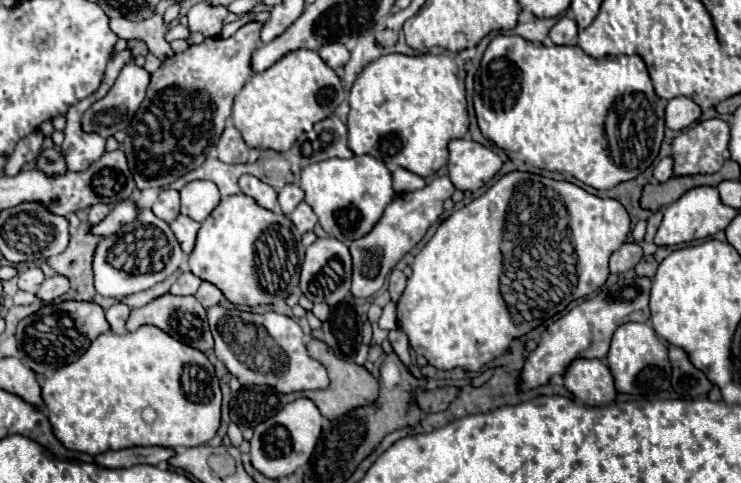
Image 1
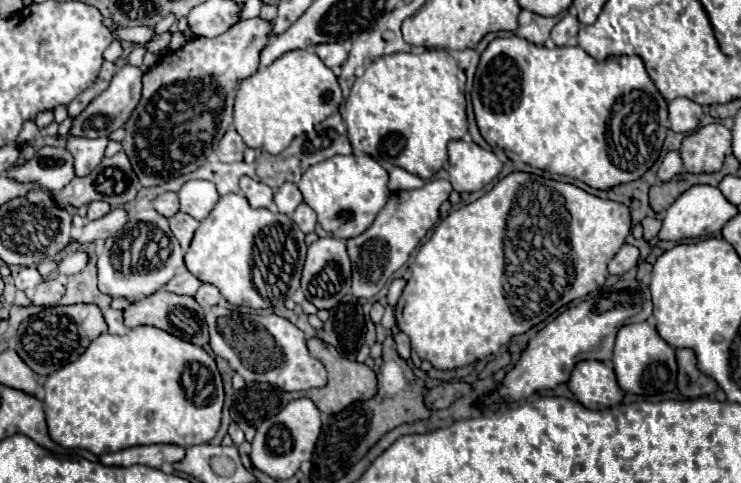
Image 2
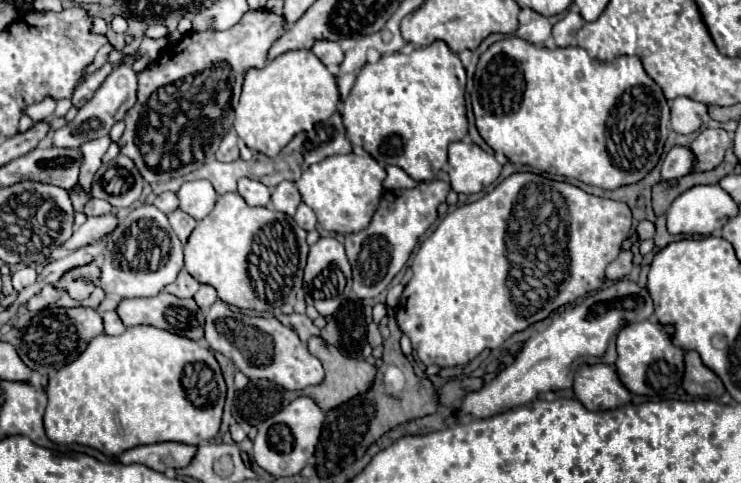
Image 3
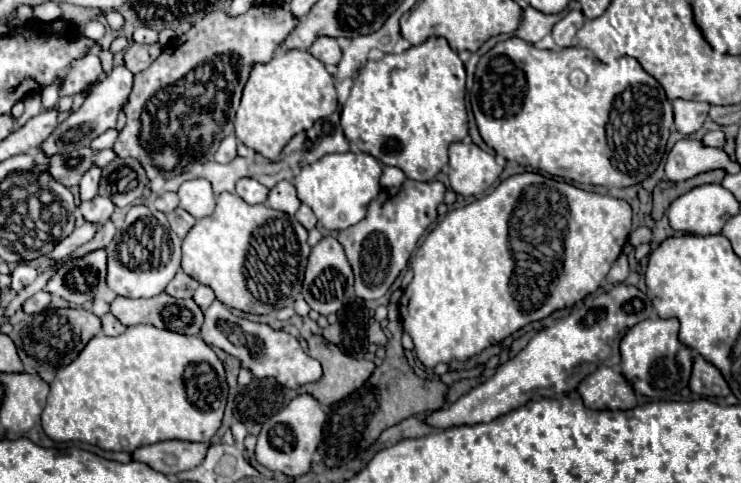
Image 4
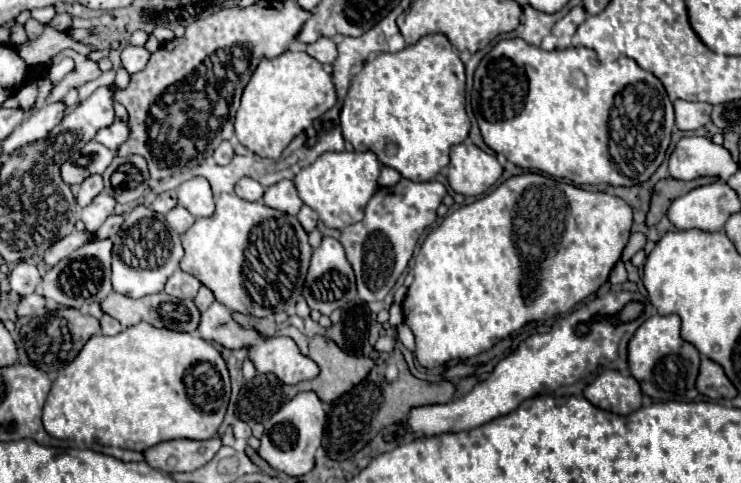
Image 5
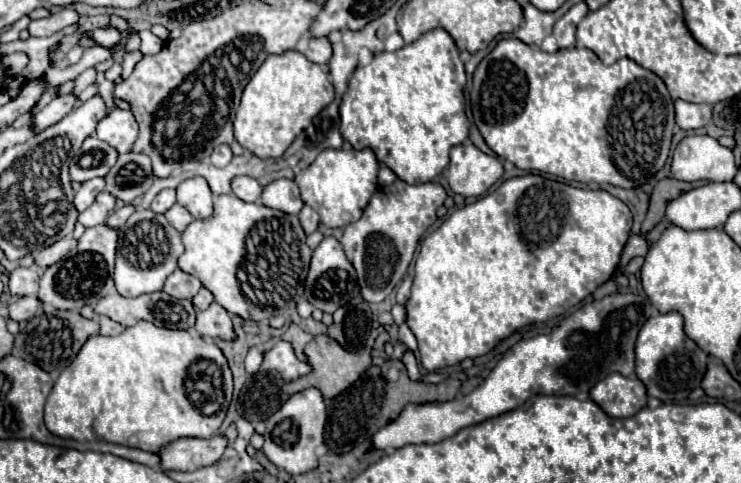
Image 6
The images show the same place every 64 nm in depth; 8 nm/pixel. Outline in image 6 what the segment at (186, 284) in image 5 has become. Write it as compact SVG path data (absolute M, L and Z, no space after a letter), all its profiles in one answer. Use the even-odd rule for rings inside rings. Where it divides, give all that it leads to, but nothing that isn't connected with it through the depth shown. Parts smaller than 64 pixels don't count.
M180 268L164 284L164 292L166 294L170 294L174 298L188 298L188 300L194 298L200 288L202 288L200 280L196 280L194 276L182 272Z

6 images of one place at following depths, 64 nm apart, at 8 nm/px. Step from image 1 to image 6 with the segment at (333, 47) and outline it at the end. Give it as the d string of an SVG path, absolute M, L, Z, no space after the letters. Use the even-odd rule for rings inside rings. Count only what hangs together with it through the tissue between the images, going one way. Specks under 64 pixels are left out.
M320 36L320 38L310 38L308 42L308 48L304 50L304 56L310 60L310 62L316 62L316 64L326 64L332 56L332 44L328 38Z

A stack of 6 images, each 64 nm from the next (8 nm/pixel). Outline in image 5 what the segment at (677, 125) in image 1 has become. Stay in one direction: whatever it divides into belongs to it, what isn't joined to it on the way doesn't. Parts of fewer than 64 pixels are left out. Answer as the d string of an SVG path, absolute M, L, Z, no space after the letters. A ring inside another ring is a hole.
M676 100L674 102L674 110L676 110L676 124L680 130L690 132L690 130L698 130L704 124L710 122L710 112L712 106L706 102L686 102L686 100Z

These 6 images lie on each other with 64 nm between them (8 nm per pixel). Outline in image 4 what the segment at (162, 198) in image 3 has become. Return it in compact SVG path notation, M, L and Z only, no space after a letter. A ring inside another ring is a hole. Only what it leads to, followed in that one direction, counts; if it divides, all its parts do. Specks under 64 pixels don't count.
M164 192L162 196L156 198L154 206L156 206L160 212L168 214L168 212L172 212L172 210L178 206L178 194L176 194L176 192Z

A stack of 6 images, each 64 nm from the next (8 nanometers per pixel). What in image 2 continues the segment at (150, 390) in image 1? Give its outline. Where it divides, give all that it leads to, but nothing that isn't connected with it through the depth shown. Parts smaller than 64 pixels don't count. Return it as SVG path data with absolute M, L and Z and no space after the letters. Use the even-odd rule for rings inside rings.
M136 326L124 336L100 334L72 364L56 370L44 382L48 432L66 448L86 448L98 456L138 444L196 446L210 442L220 428L224 386L214 358L200 346L180 340L156 326Z

